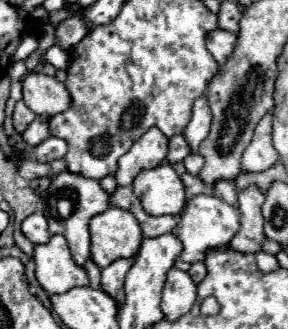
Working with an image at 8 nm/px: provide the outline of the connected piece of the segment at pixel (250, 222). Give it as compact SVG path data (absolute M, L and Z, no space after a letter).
M246 187L238 193L238 211L240 211L240 231L232 237L230 247L242 253L258 253L266 239L262 225L262 203L264 193L258 187Z

